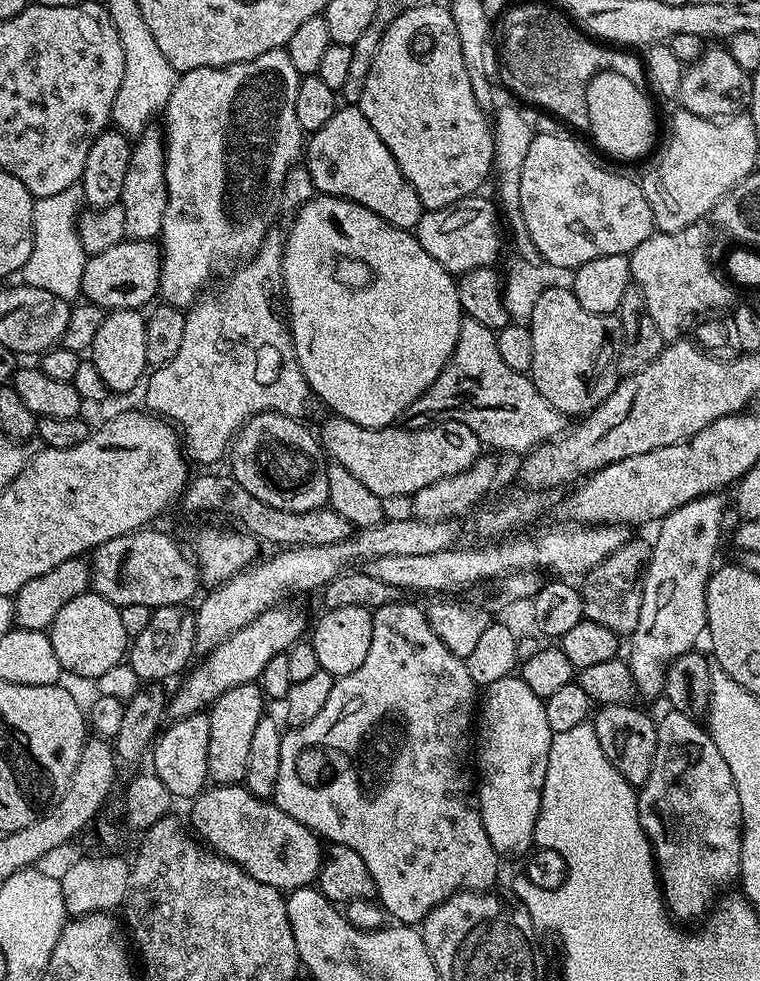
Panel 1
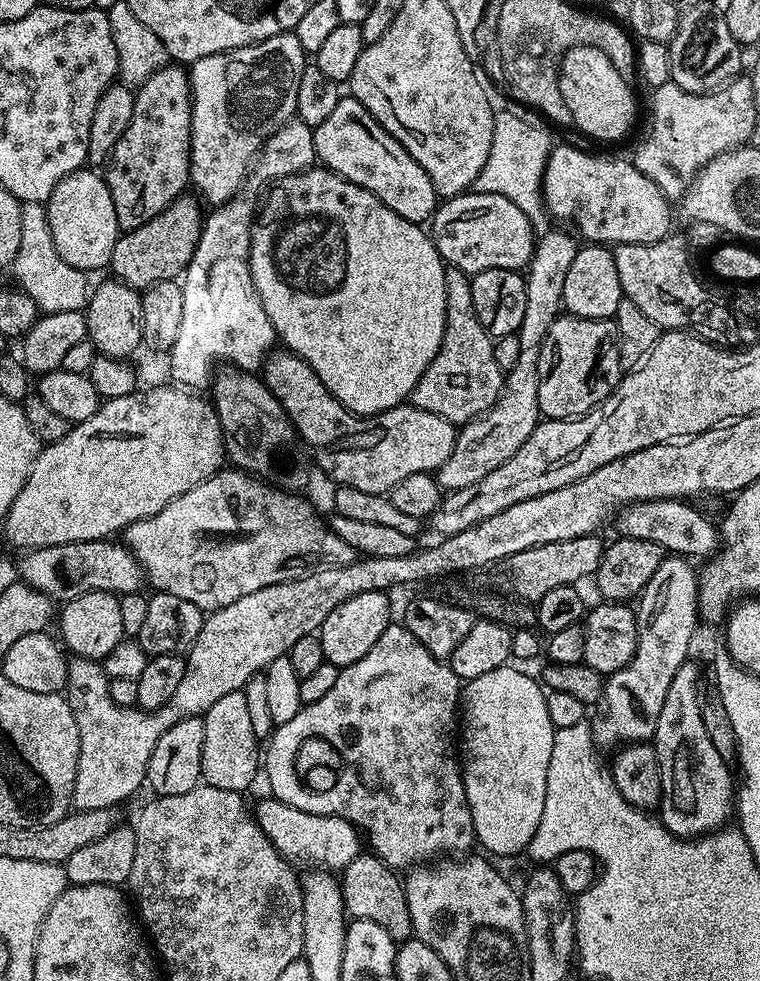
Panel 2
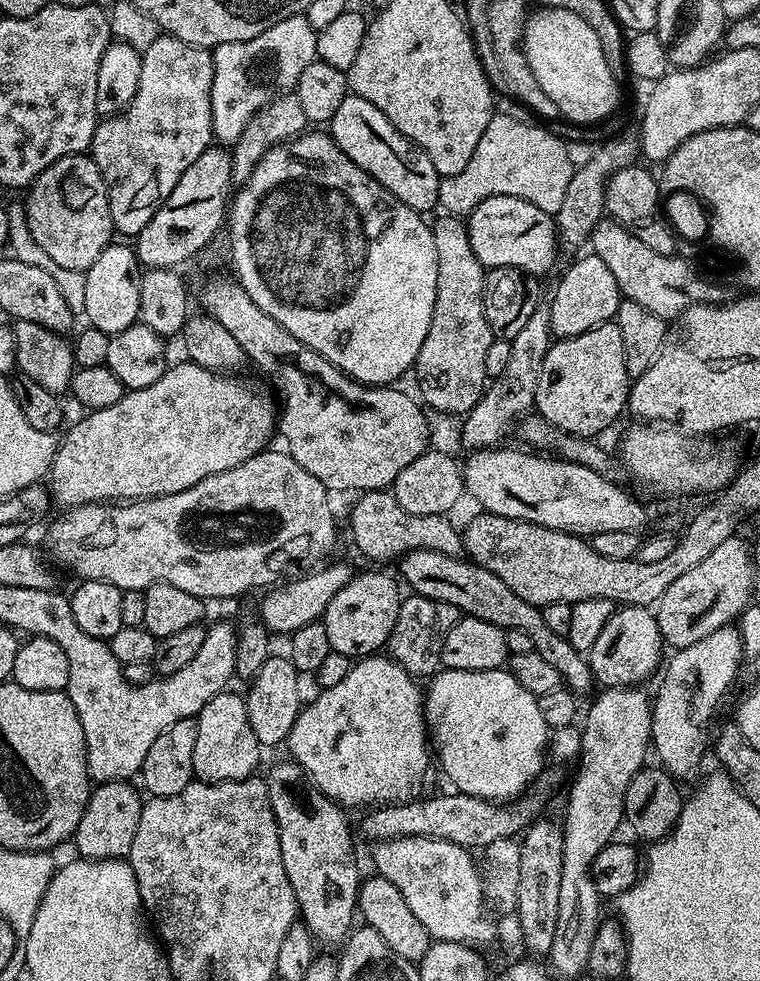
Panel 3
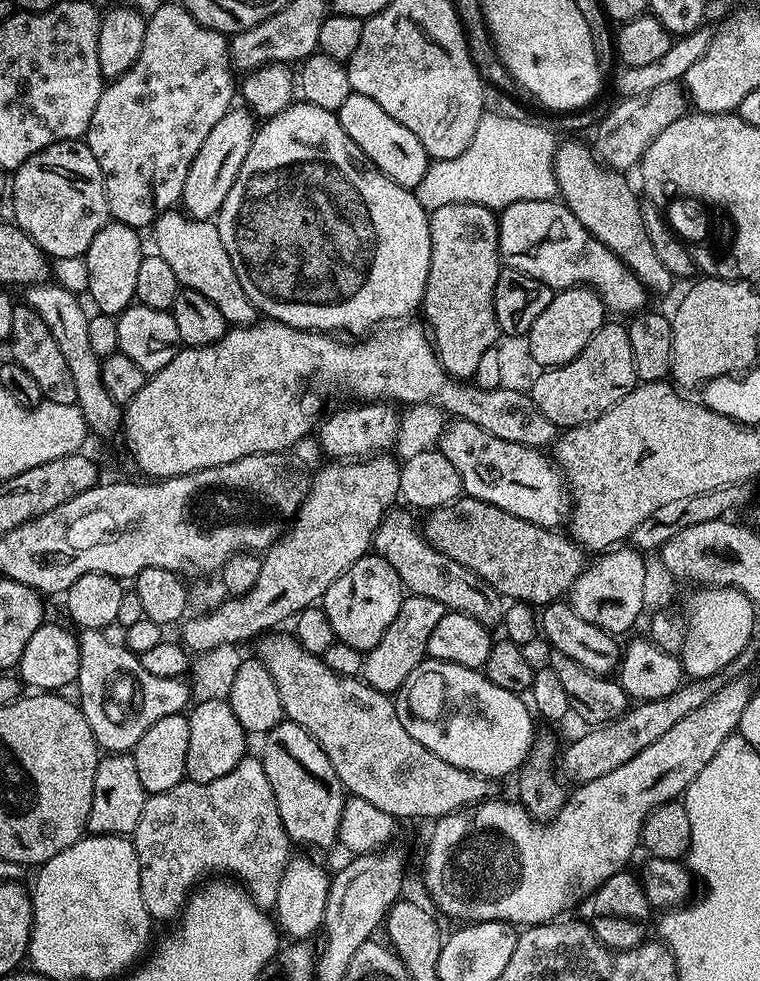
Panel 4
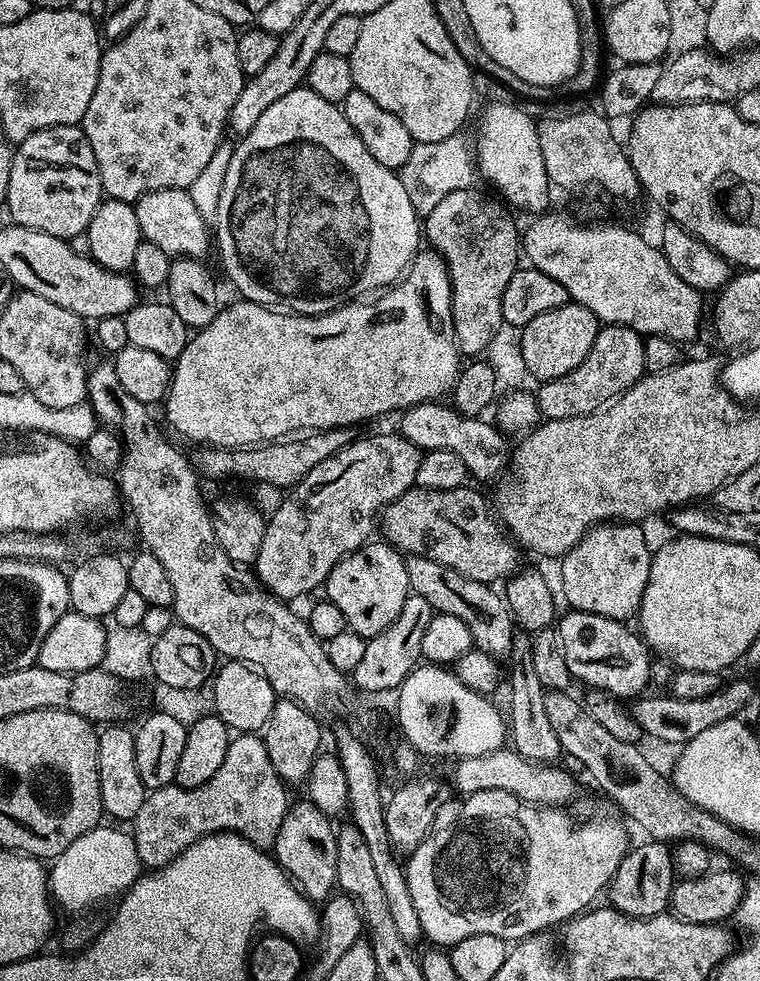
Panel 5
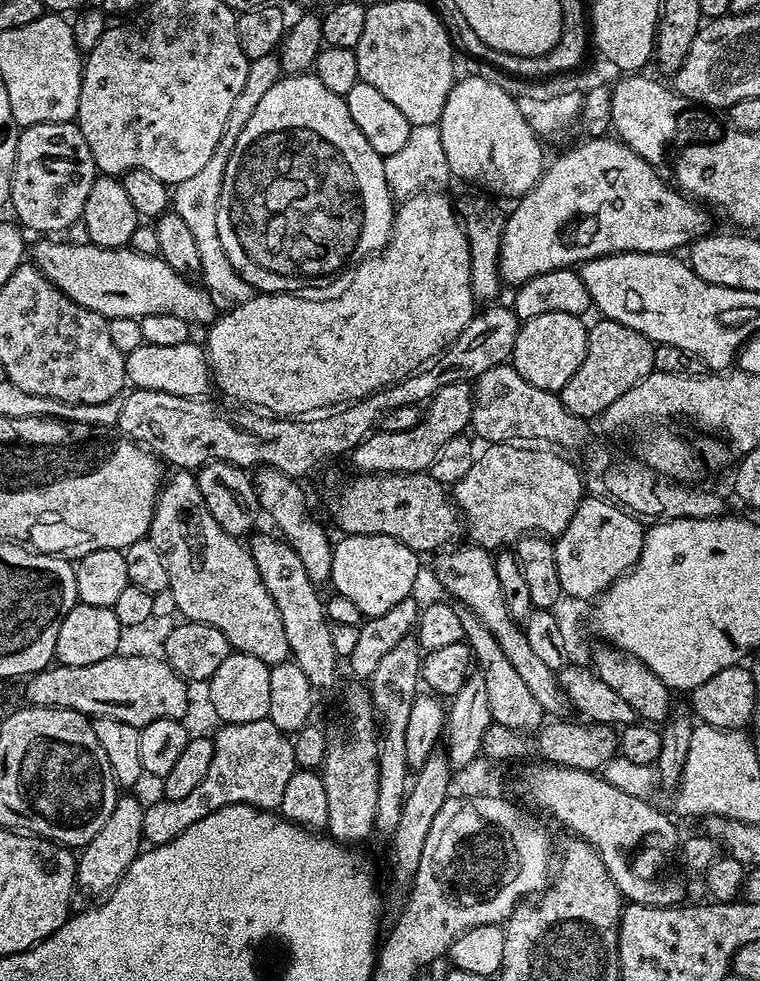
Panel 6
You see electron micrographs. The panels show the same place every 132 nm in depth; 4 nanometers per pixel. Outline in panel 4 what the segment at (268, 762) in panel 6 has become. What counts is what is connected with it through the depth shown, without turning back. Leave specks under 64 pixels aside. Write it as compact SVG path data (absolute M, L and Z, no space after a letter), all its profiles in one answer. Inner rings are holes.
M256 754L245 755L230 774L222 774L222 778L214 778L214 782L199 784L185 778L170 790L151 793L142 806L142 818L138 818L134 843L140 863L142 902L146 902L146 910L156 922L175 921L197 885L213 874L227 874L243 882L258 907L275 909L278 882L282 882L282 874L290 859L290 841L278 814L278 802Z

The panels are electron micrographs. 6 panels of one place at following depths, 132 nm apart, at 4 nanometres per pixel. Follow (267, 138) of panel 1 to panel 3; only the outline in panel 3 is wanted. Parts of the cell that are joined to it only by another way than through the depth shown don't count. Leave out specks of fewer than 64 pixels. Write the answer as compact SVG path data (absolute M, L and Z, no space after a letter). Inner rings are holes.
M297 14L282 18L282 22L274 22L274 26L262 30L258 38L226 42L211 49L212 135L221 145L235 144L242 130L246 130L246 122L250 122L258 110L295 89L298 78L302 78L302 70L316 59L316 33L317 29L310 26L307 15Z

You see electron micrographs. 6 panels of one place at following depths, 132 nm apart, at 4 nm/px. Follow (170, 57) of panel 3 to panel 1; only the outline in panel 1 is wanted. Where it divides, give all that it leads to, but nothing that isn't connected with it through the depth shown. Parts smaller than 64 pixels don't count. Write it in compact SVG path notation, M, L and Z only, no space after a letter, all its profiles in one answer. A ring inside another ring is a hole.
M149 126L135 137L130 164L126 170L126 182L122 182L120 205L122 214L126 214L125 237L129 240L156 240L162 230L167 197L164 177L164 133L159 127Z

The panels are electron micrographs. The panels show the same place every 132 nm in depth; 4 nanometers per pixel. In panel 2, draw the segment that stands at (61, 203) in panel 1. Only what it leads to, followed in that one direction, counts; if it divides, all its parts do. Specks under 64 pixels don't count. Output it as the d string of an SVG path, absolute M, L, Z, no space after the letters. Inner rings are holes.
M21 203L22 243L18 245L18 254L13 258L10 271L16 275L15 283L21 292L25 292L41 313L62 314L66 310L84 312L88 307L90 295L89 277L74 266L62 262L58 250L54 248L54 238L48 221L48 210L44 204Z

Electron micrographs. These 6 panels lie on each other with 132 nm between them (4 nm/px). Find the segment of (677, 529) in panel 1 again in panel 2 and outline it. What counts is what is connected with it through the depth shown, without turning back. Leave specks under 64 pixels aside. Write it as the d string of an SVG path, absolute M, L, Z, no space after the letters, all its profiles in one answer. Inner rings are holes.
M675 554L669 555L648 578L648 584L638 597L636 613L636 649L634 658L622 670L611 673L604 681L600 700L594 705L596 717L591 717L593 741L601 749L648 742L656 735L658 714L662 714L662 702L666 702L666 690L674 682L674 674L689 659L688 643L696 632L698 621L697 600L699 598L698 572L692 569L687 559Z

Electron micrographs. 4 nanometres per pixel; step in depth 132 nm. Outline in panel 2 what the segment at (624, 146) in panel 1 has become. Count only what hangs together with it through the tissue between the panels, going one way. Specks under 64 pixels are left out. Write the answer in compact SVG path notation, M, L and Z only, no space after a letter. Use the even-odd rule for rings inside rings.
M589 44L574 46L560 61L560 89L572 115L572 124L596 140L620 140L631 130L636 116L632 87L618 74L607 55Z

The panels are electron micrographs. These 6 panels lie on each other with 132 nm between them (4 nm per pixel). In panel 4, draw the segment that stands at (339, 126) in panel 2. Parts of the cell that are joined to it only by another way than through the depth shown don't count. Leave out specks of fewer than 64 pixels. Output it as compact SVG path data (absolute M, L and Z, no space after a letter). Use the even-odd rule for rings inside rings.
M353 92L350 98L346 98L346 102L342 102L338 115L342 130L346 130L346 134L350 134L354 142L358 142L358 150L362 150L362 154L366 154L366 158L370 158L370 162L374 162L374 166L382 170L382 174L386 174L403 188L414 190L418 182L422 182L430 163L426 146L422 146L422 142L418 142L417 136L406 130L402 122L394 122L394 118L390 118L390 114L386 114L386 110L378 106L378 102Z

